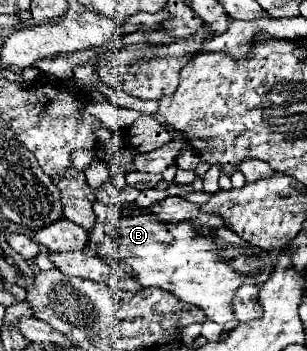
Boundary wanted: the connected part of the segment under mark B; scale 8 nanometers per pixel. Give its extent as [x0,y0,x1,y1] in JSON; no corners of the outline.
[88,201,272,323]

